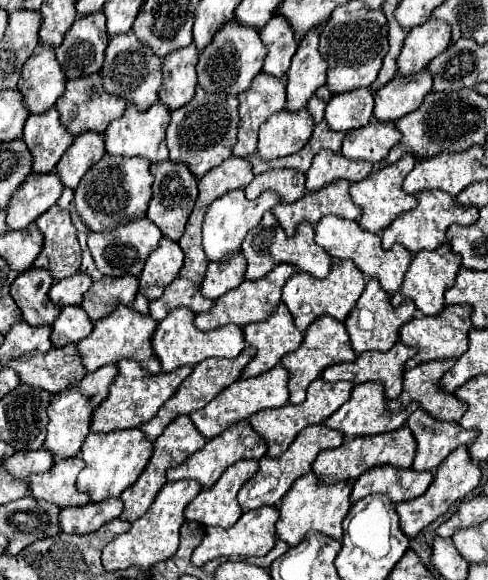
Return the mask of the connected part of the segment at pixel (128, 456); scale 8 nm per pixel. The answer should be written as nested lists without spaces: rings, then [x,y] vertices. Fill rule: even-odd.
[[[123,429],[113,433],[91,433],[87,435],[81,447],[81,459],[85,461],[85,469],[77,477],[77,489],[87,493],[93,503],[101,503],[111,497],[119,497],[129,485],[137,481],[143,467],[151,457],[151,441],[139,429]]]

